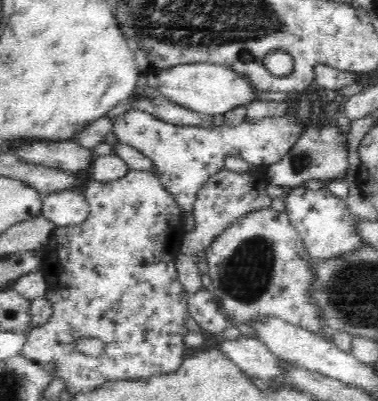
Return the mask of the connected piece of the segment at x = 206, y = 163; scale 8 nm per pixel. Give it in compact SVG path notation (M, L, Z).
M129 110L114 118L113 131L119 143L147 156L154 163L154 173L161 185L172 195L183 213L192 212L205 182L225 170L227 156L242 158L255 167L265 167L280 162L293 146L297 145L305 128L303 122L292 115L270 116L254 121L243 121L237 126L215 125L209 127L177 126L163 122L148 112Z

